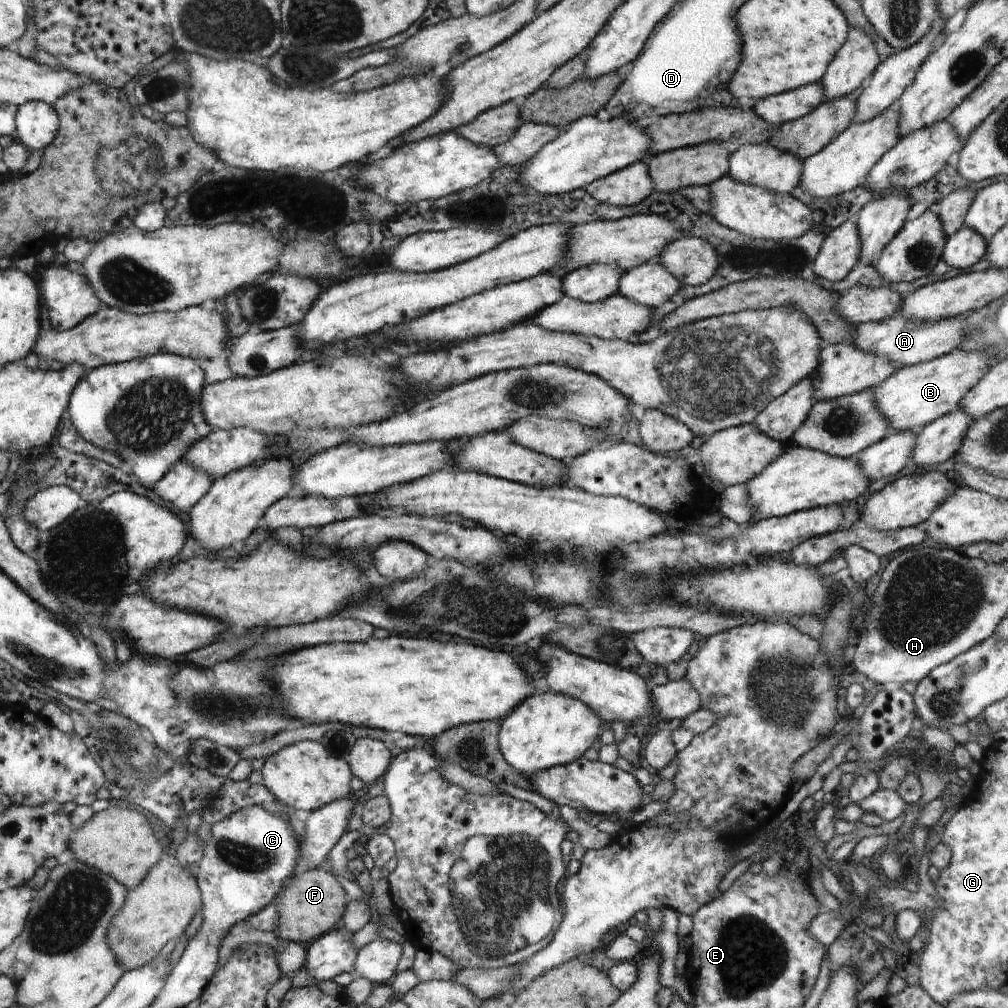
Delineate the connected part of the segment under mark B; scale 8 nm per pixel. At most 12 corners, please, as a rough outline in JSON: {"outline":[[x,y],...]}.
{"outline":[[958,348],[904,366],[872,390],[897,432],[958,410],[988,372]]}

